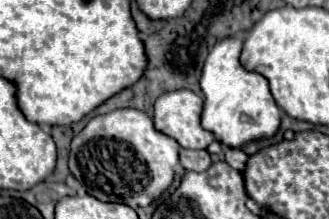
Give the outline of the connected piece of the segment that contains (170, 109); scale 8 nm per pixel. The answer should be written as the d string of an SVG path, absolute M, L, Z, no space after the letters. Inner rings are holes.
M174 90L158 96L154 104L154 128L174 138L182 148L204 150L214 134L200 126L202 98L192 90Z

